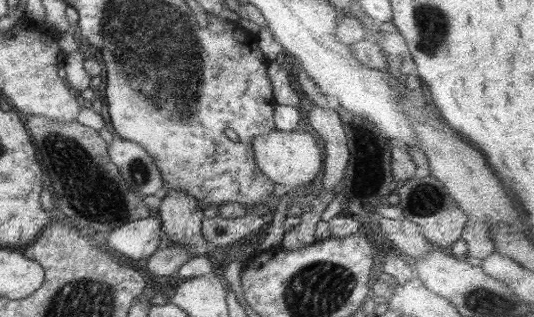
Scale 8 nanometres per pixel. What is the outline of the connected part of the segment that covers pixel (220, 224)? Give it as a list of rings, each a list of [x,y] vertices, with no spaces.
[[[250,211],[236,218],[222,218],[217,215],[211,219],[203,219],[201,233],[203,239],[213,247],[222,246],[244,238],[252,230],[258,230],[264,220],[264,217]]]

